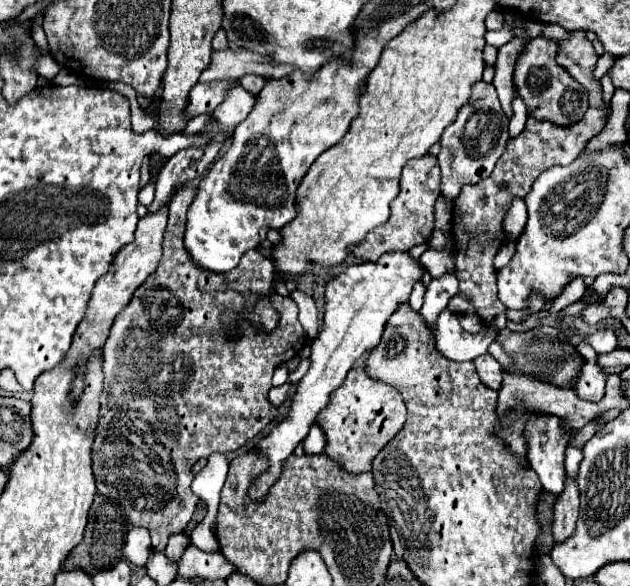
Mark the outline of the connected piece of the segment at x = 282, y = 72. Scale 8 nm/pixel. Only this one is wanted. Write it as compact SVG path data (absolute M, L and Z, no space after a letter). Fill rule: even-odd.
M223 50L213 52L211 66L201 74L199 82L213 82L225 78L237 80L245 74L255 74L261 78L283 78L291 74L291 66L279 66L279 62L271 62L271 58L251 54L249 50Z

